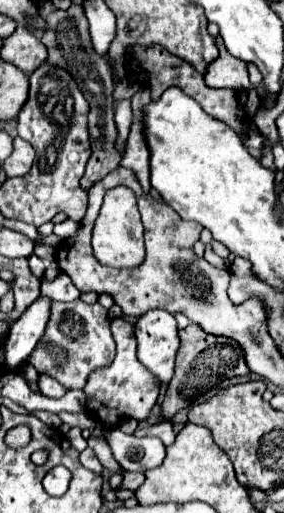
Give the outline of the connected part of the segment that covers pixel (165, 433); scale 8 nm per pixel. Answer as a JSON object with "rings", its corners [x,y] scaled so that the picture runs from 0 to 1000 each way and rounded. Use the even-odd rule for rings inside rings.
{"rings":[[[595,821],[553,825],[553,828],[518,828],[518,832],[504,832],[504,836],[482,836],[475,848],[489,848],[489,852],[496,852],[496,848],[560,852],[585,871],[616,860],[616,840],[609,840],[609,828],[602,828]]]}

